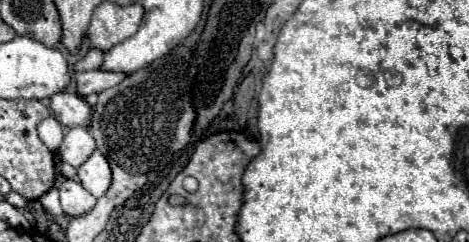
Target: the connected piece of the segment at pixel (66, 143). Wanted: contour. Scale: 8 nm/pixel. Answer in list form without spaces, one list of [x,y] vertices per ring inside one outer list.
[[[73,127],[67,131],[59,149],[61,149],[61,159],[65,163],[79,167],[95,151],[95,139],[91,137],[91,133],[85,127]]]

